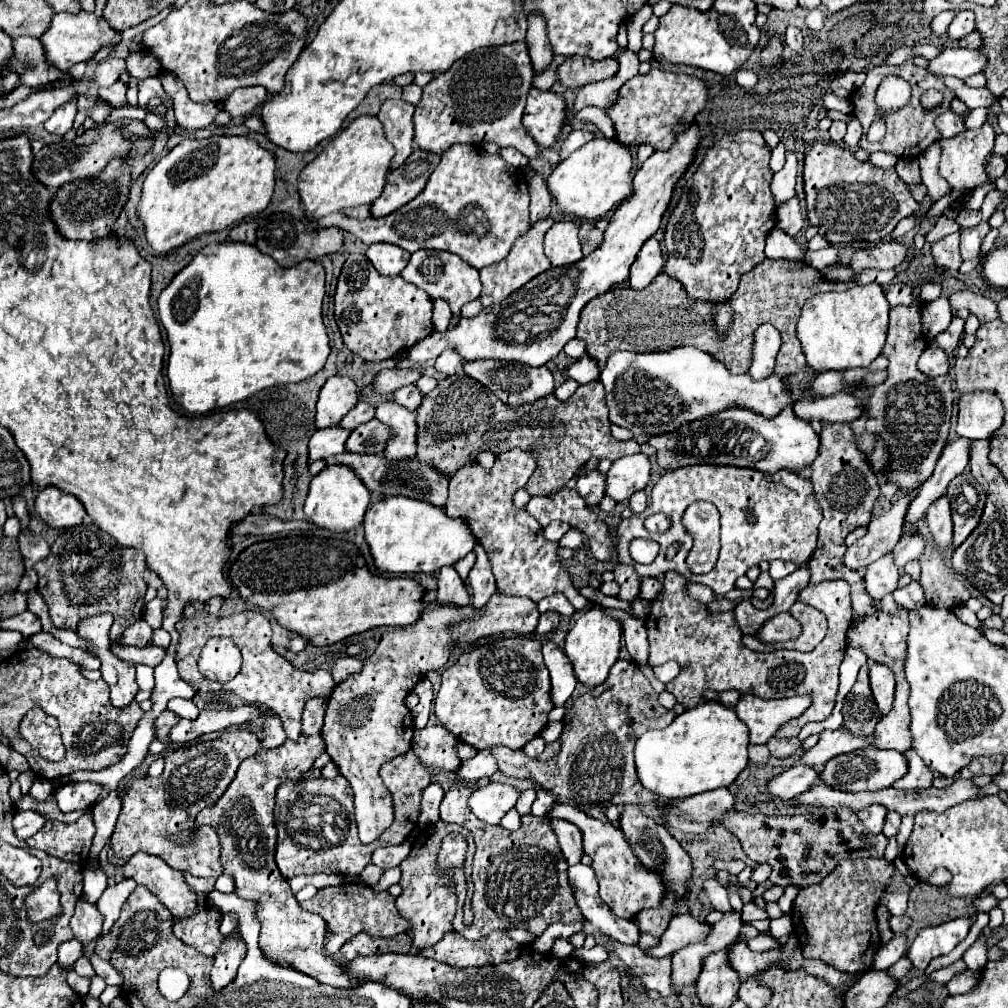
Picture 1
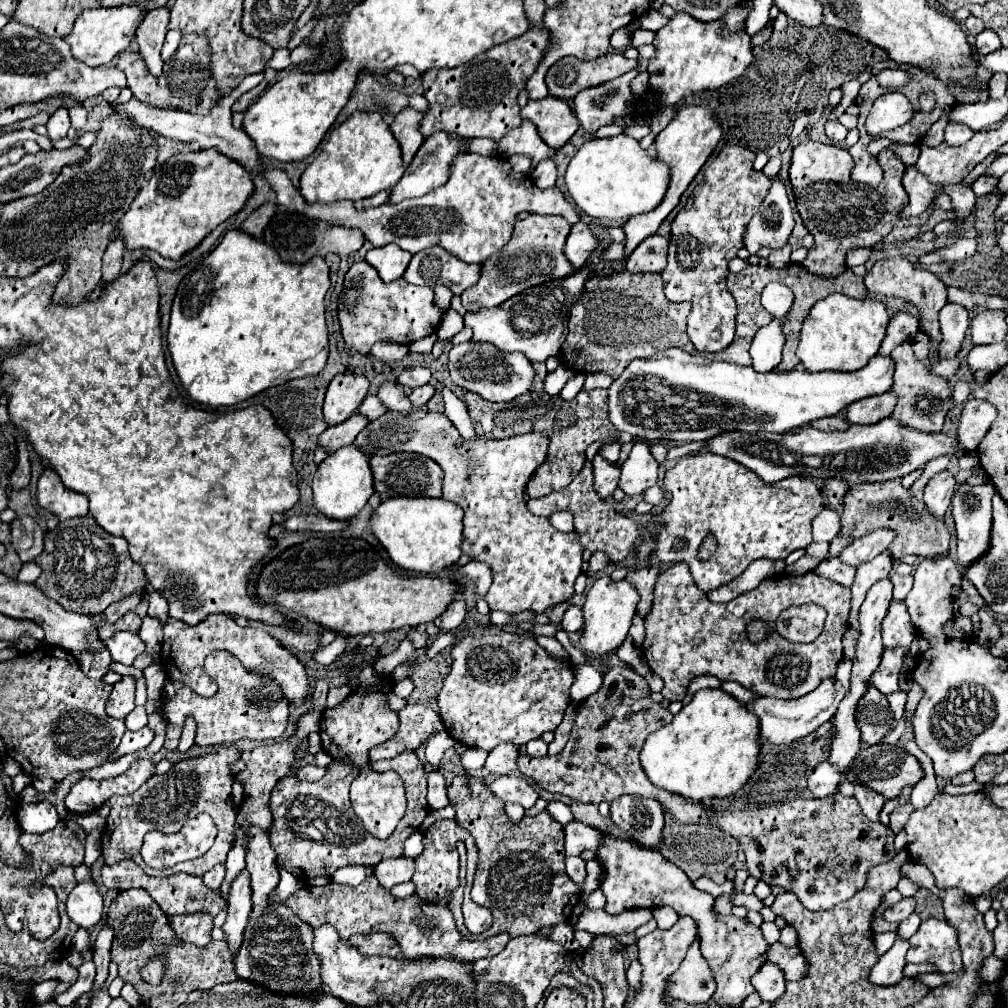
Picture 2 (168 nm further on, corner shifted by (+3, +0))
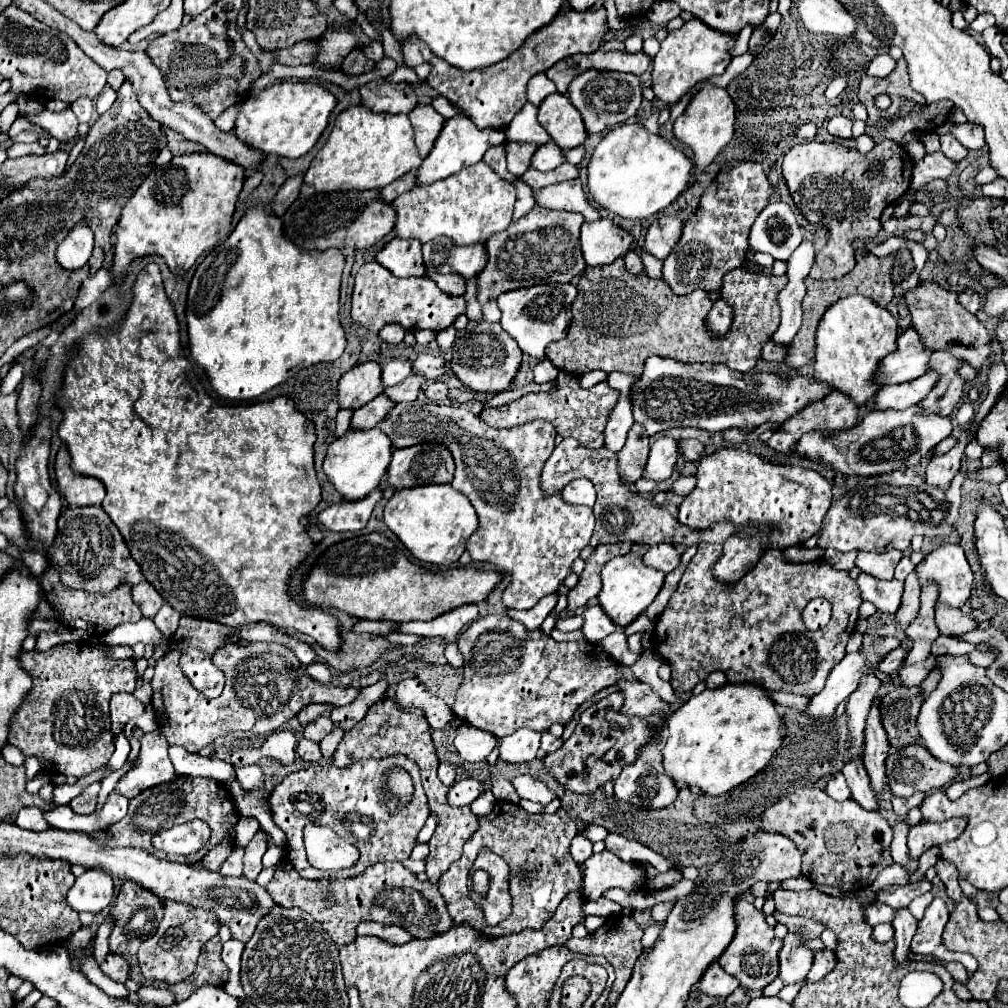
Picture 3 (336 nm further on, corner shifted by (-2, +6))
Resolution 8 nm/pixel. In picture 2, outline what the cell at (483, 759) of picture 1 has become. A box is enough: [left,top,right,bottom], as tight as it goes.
[484,744,520,774]

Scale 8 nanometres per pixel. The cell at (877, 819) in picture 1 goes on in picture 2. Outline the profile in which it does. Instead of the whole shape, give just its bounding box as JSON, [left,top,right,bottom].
[854,786,886,822]

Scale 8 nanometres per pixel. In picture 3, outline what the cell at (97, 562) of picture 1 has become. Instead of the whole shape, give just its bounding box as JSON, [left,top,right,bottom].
[49,506,143,594]

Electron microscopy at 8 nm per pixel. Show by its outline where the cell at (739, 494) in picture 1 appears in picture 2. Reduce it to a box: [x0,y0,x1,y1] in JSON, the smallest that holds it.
[636,454,824,592]

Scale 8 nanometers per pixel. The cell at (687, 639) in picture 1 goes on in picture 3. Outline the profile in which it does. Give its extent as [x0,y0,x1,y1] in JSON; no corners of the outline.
[655,544,861,696]

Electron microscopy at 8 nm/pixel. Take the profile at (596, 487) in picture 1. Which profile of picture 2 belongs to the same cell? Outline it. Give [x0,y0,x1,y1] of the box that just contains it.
[592,456,620,498]

